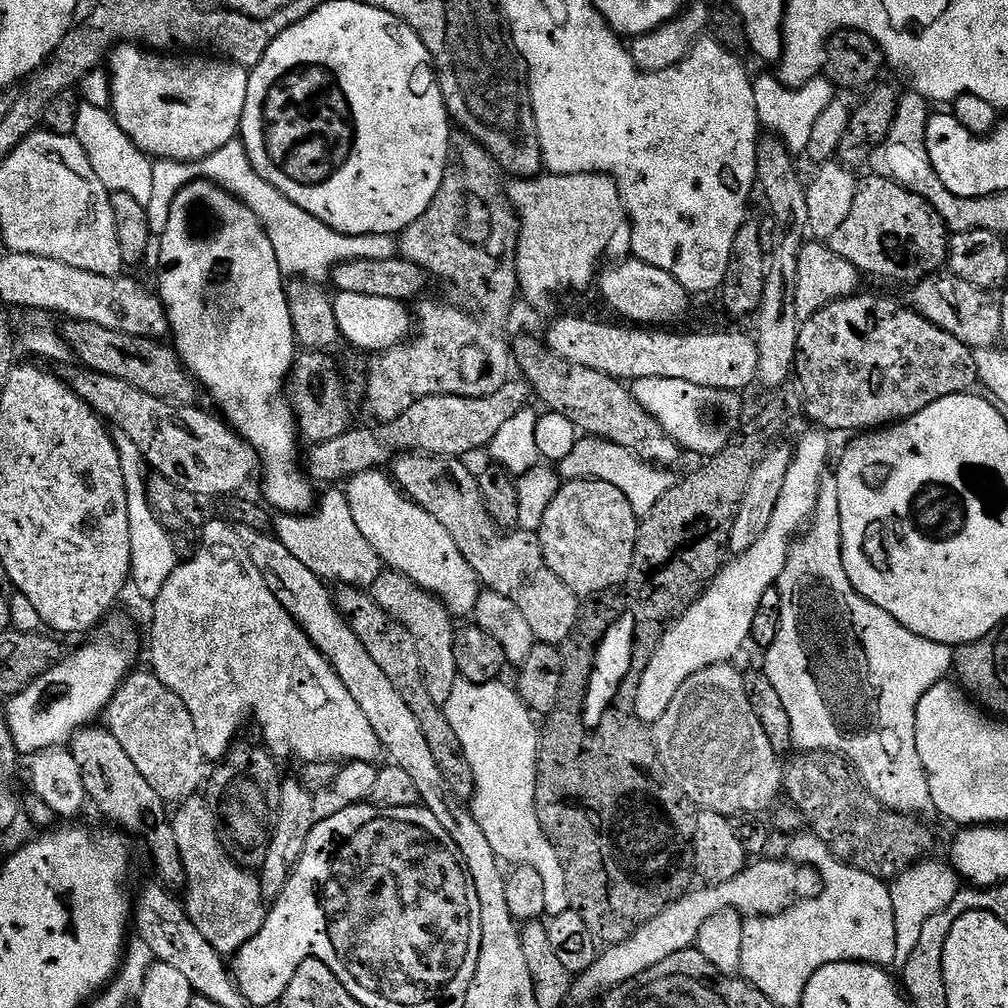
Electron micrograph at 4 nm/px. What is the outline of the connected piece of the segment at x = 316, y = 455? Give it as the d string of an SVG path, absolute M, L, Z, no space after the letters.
M523 378L509 379L505 388L482 398L427 396L416 400L414 406L393 415L389 424L380 424L377 428L352 426L338 438L319 441L313 447L316 449L308 456L308 464L306 460L306 468L313 481L325 480L332 484L335 480L347 481L360 472L383 469L405 452L464 458L467 457L467 452L487 449L494 434L502 430L502 425L510 422L514 414L529 407L533 400L532 387Z

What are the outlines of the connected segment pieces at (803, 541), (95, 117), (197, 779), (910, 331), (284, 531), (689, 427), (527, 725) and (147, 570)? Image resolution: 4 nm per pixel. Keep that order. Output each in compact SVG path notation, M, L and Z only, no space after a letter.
M825 475L824 479L820 481L820 491L816 493L816 511L812 513L810 527L793 543L792 552L788 555L788 561L780 575L778 587L782 598L782 622L778 630L778 638L774 638L774 646L766 649L765 656L768 657L762 664L762 671L768 675L770 682L774 682L774 690L778 690L778 694L782 698L782 706L786 706L786 714L790 714L793 745L806 752L835 752L843 756L864 781L870 794L874 794L874 798L878 798L878 802L882 802L894 812L931 813L933 807L930 782L926 770L922 766L922 758L918 754L918 742L916 741L916 707L918 702L922 702L922 694L926 694L926 690L941 683L947 677L944 675L947 672L949 675L953 671L954 652L949 645L930 642L926 638L906 630L906 626L902 626L890 614L886 614L886 610L874 606L874 602L862 598L862 594L858 594L858 590L854 590L854 586L850 586L850 578L846 578L846 566L842 562L842 518L838 510L838 486L835 475Z
M81 103L78 110L78 126L76 140L86 150L86 158L90 158L90 166L94 174L98 174L102 186L111 194L121 192L130 194L137 202L147 206L150 198L154 198L154 174L156 173L153 161L148 153L143 152L134 141L128 137L126 130L118 126L115 116L108 108L99 108L90 104Z
M150 670L129 673L106 709L106 726L166 804L179 804L199 793L208 761L202 754L194 718L178 697Z
M857 294L855 296L847 296L844 300L835 300L830 306L818 310L818 314L814 314L809 320L801 323L800 333L798 334L798 346L796 347L794 376L797 381L800 379L798 384L805 398L802 409L803 415L808 415L816 423L813 425L817 429L827 430L829 433L852 432L848 434L860 434L865 430L883 428L902 420L909 420L914 414L926 410L926 406L930 406L942 398L963 395L971 389L969 387L972 383L975 385L979 381L975 351L959 342L958 338L954 338L954 334L946 334L946 330L934 326L929 320L913 312L911 307L904 305L903 308L896 300L883 300L880 296L864 295Z
M343 491L332 492L311 514L284 514L275 521L275 535L314 574L325 582L333 582L340 586L371 589L382 571L380 555L362 538L362 530L358 530L354 522L354 514L350 514L347 495Z
M638 378L631 381L632 397L656 419L680 445L685 453L697 452L704 458L717 456L727 446L730 439L710 417L704 416L712 408L712 403L725 408L730 415L736 416L740 412L741 397L735 392L715 392L713 388L694 386L694 382L681 382L678 378Z
M457 679L454 691L443 704L443 710L450 726L454 726L454 734L458 734L458 742L462 742L462 750L466 754L466 762L474 770L476 793L470 801L472 817L482 826L482 834L490 841L494 854L508 866L530 866L542 874L542 884L546 886L546 913L549 917L569 911L572 899L566 890L566 874L558 854L544 833L538 820L536 809L536 767L540 761L541 729L535 724L534 713L524 705L524 699L511 683L471 684L469 680Z
M119 430L113 431L112 441L118 450L126 482L126 510L130 514L130 580L133 585L136 583L137 594L145 596L145 601L151 602L158 598L158 594L162 594L162 586L166 586L166 580L175 570L178 563L178 548L167 530L158 522L154 510L150 510L144 455L138 450L138 446L134 446L134 442L130 442L130 434Z

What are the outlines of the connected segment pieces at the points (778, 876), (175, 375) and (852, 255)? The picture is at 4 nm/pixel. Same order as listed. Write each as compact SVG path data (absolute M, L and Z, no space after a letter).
M760 858L749 863L730 882L722 882L711 886L700 886L689 891L680 900L674 901L662 914L650 918L633 936L620 944L605 947L597 955L596 961L584 972L579 973L573 983L571 1003L588 1004L591 1000L599 1001L609 992L617 991L626 982L638 978L638 974L648 972L658 962L666 962L674 954L695 945L702 926L714 914L727 908L733 908L745 918L754 916L776 916L779 912L801 900L813 900L824 889L819 871L807 864L798 864L795 859L768 860Z
M68 320L62 335L69 349L81 359L83 367L118 378L154 398L171 400L173 404L191 405L198 393L193 377L180 360L175 347L168 348L156 338L131 336L118 330L106 330L94 322Z
M871 174L865 176L865 180L861 179L857 183L853 208L846 222L839 226L837 233L830 239L830 247L839 256L850 261L861 274L873 272L876 276L889 276L892 280L909 276L912 282L919 282L926 276L939 273L948 263L950 229L947 222L938 214L938 210L934 210L930 202L926 202L901 184L881 176Z

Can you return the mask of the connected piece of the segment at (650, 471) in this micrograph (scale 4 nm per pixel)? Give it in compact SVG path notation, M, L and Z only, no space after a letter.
M585 435L577 439L574 450L566 454L566 458L558 461L558 468L564 475L565 481L569 480L601 480L610 482L610 486L622 490L626 494L626 502L634 510L637 518L643 518L658 506L658 502L671 490L674 483L673 474L669 469L648 464L642 458L638 458L630 450L618 446L609 440L599 440L597 436Z

